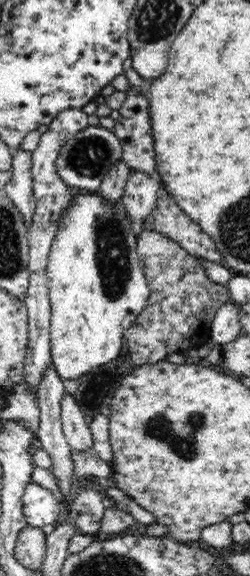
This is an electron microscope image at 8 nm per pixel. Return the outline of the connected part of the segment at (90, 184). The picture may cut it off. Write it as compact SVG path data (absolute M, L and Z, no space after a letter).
M89 126L65 142L56 158L56 171L67 185L94 193L100 190L108 170L121 158L121 141L115 131L100 126Z

